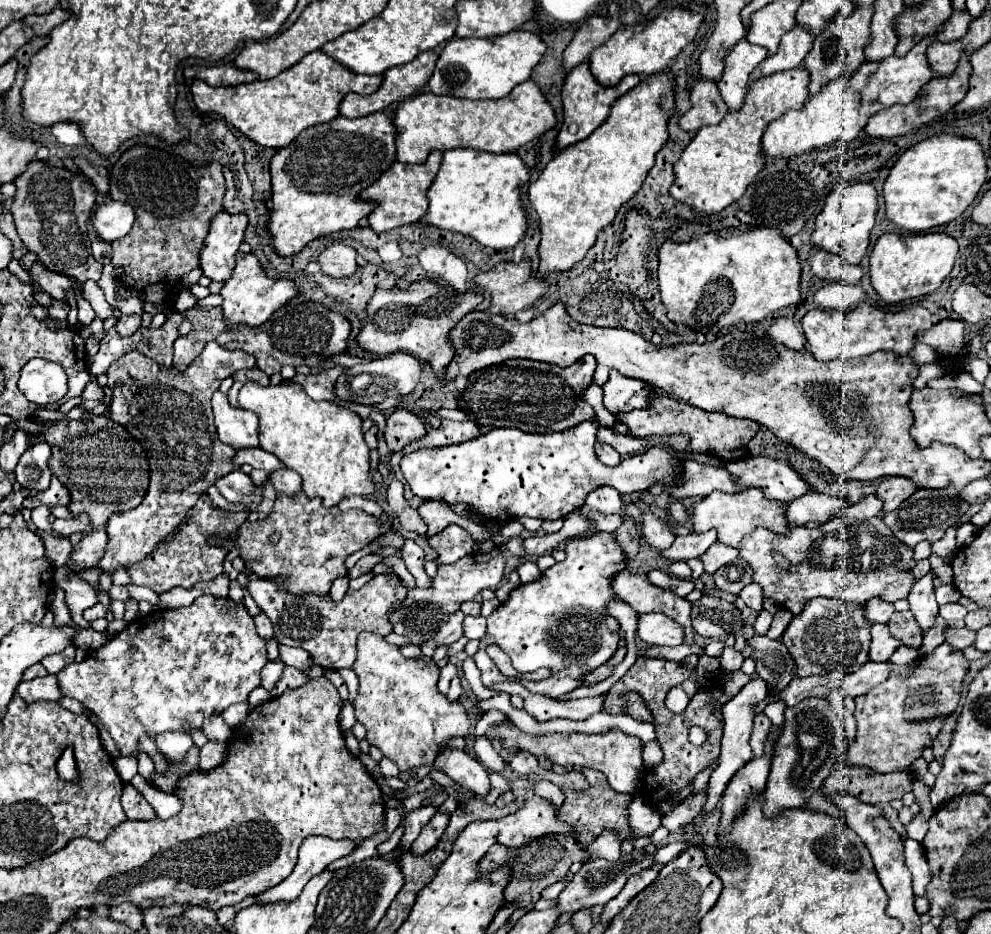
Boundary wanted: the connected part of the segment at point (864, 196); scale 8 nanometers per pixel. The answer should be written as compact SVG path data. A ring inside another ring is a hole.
M839 184L835 192L831 192L825 200L825 208L815 220L815 230L811 234L813 246L825 252L833 252L843 256L849 264L859 266L867 246L869 246L869 232L875 224L877 212L877 192L873 184Z

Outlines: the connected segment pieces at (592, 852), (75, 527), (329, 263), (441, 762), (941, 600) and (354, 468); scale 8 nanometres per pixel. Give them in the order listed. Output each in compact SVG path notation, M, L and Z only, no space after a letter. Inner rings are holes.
M603 830L587 848L583 848L585 854L591 858L605 858L609 862L615 862L621 858L621 840L617 838L617 832Z
M83 514L83 516L71 516L67 520L65 518L57 518L53 522L53 530L59 532L61 536L65 536L65 538L69 538L75 532L87 532L89 528L91 528L91 520L89 520L87 514Z
M333 244L319 256L319 264L331 278L353 276L357 268L357 252L345 244Z
M455 748L443 750L429 770L445 772L455 784L477 796L487 796L491 792L487 768L463 750L455 750Z
M953 583L944 584L935 588L935 599L939 605L956 602L961 597Z
M247 382L239 390L239 408L253 410L259 416L259 446L265 452L275 454L287 468L295 470L303 480L301 490L309 498L319 496L325 508L337 506L343 498L355 494L367 496L375 490L375 484L369 478L369 446L363 440L361 418L349 408L343 408L335 402L315 402L299 384L293 382L277 386L261 386L257 382Z

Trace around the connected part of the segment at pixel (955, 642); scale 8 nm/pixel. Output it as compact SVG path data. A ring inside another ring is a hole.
M947 626L945 628L945 640L951 644L951 646L955 646L955 648L965 648L965 646L971 646L973 644L973 640L975 640L975 632L973 630L967 630L967 628L951 628L951 626Z

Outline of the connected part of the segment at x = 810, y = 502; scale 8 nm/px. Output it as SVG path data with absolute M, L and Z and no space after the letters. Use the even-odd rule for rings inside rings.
M807 492L807 496L801 496L799 500L787 502L785 518L791 526L803 526L807 522L827 522L835 512L845 510L849 506L843 498L833 498L819 492Z

